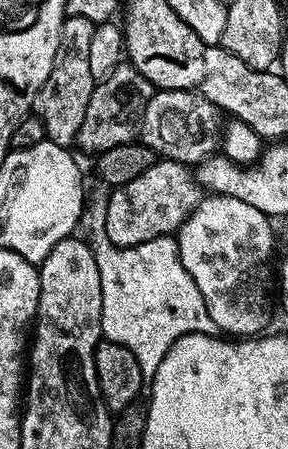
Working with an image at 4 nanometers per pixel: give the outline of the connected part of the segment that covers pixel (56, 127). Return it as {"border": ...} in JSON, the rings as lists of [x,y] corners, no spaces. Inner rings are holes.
{"border":[[[64,16],[57,55],[53,59],[53,71],[49,71],[49,79],[45,79],[35,97],[34,116],[43,124],[46,140],[58,145],[75,145],[81,119],[85,119],[85,107],[89,107],[89,99],[97,84],[93,79],[93,71],[89,71],[89,47],[92,46],[95,26],[96,22],[89,19]]]}

